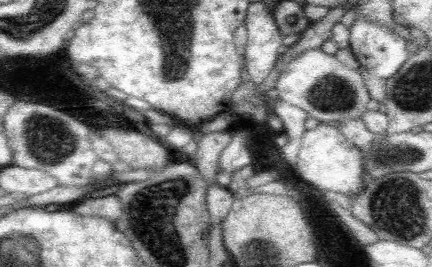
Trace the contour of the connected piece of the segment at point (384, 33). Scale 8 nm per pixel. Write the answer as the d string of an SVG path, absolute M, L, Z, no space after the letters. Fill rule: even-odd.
M355 19L350 30L350 49L361 67L372 75L392 77L409 56L407 42L390 30L374 26L367 19Z

